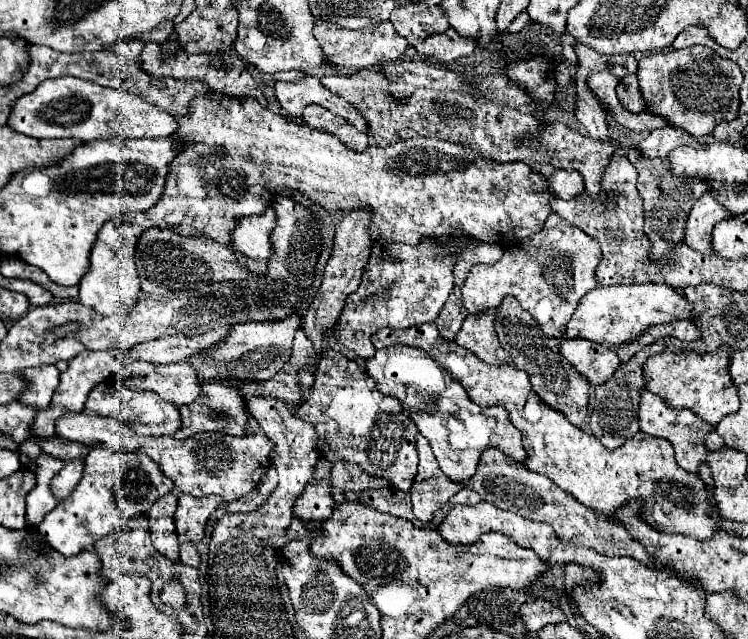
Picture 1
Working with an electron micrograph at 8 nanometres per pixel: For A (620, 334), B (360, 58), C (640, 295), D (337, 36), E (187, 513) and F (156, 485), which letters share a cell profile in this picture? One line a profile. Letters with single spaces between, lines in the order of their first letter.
A C
B D
E
F

